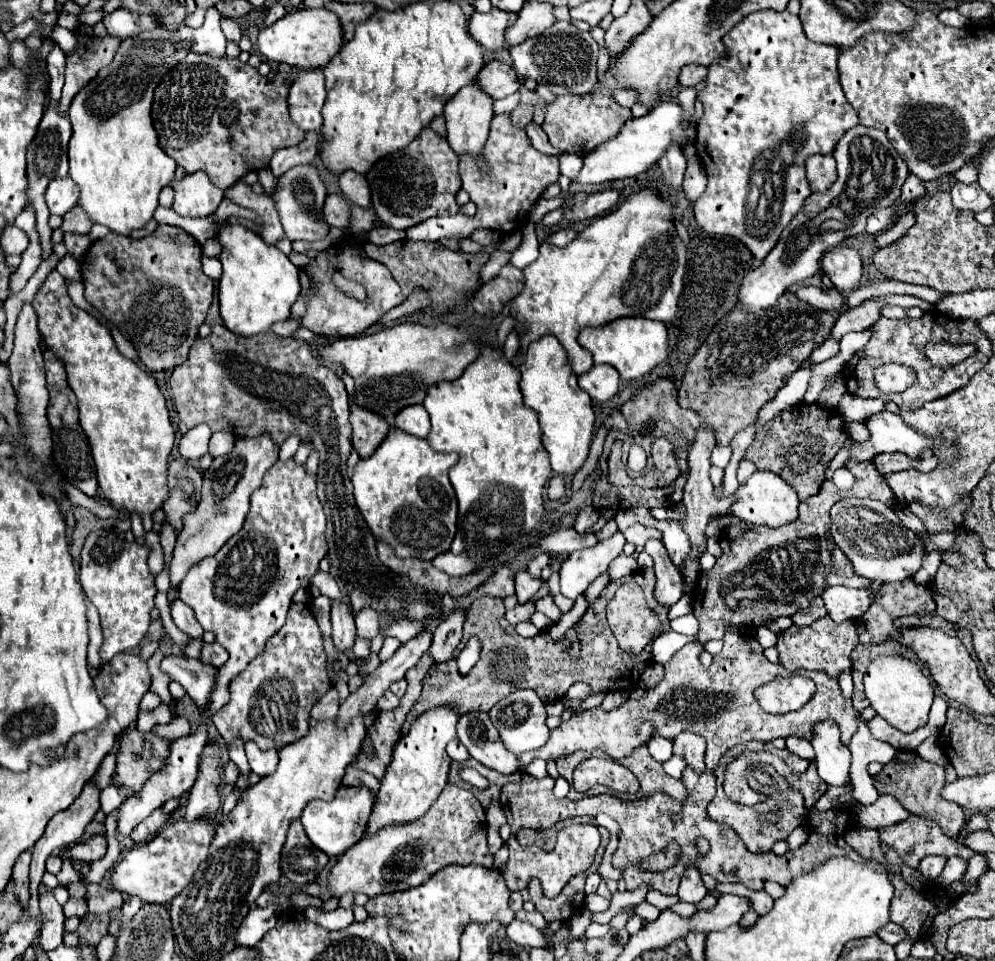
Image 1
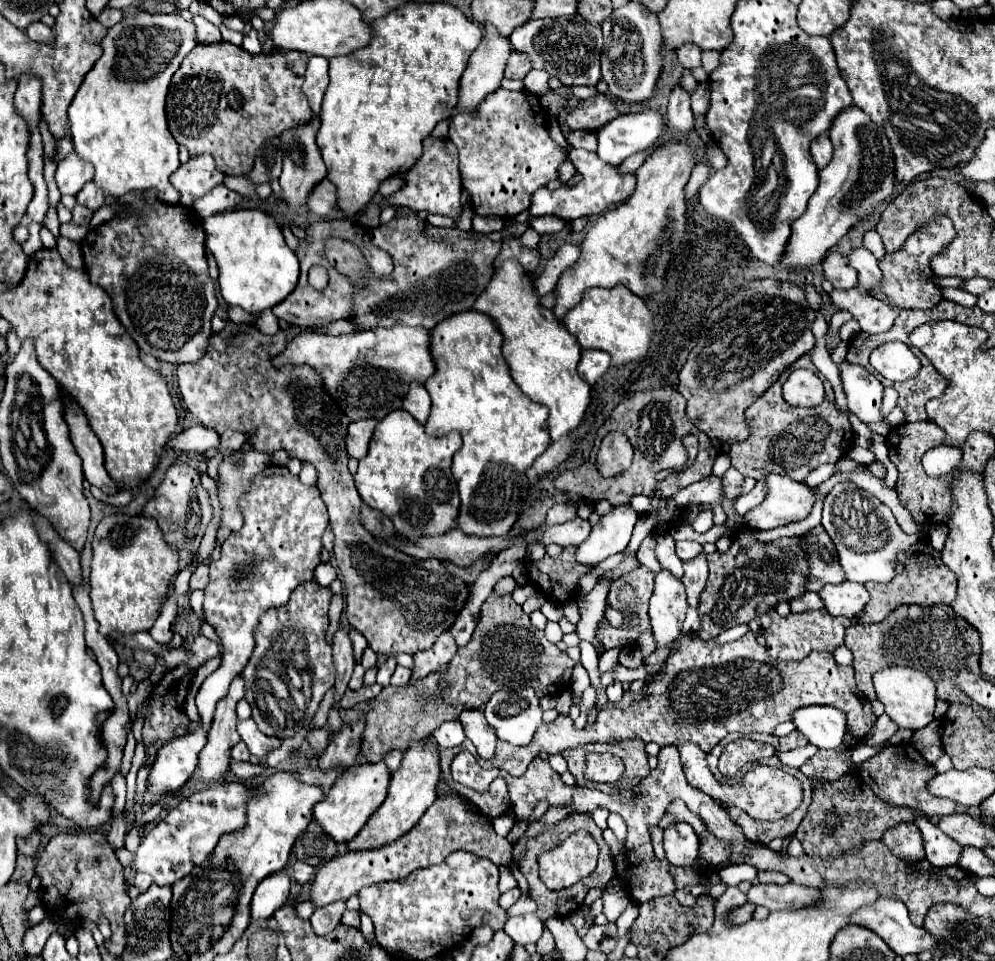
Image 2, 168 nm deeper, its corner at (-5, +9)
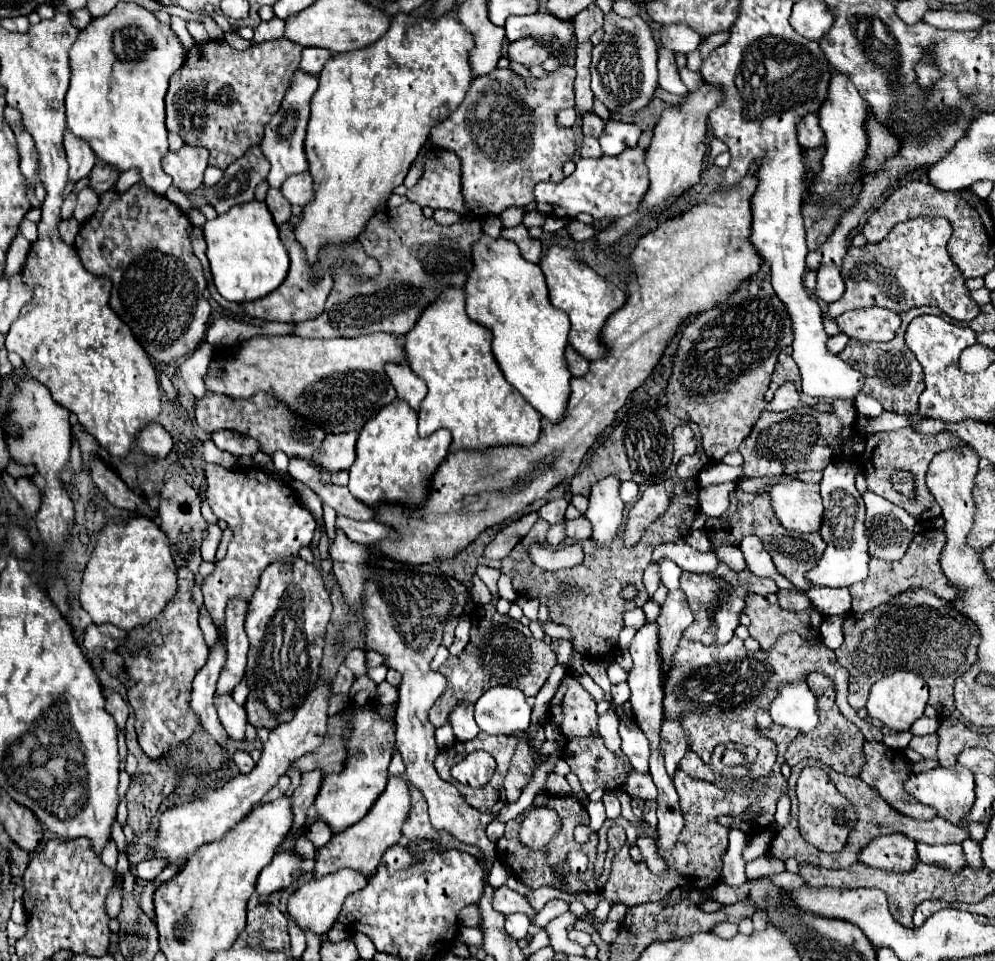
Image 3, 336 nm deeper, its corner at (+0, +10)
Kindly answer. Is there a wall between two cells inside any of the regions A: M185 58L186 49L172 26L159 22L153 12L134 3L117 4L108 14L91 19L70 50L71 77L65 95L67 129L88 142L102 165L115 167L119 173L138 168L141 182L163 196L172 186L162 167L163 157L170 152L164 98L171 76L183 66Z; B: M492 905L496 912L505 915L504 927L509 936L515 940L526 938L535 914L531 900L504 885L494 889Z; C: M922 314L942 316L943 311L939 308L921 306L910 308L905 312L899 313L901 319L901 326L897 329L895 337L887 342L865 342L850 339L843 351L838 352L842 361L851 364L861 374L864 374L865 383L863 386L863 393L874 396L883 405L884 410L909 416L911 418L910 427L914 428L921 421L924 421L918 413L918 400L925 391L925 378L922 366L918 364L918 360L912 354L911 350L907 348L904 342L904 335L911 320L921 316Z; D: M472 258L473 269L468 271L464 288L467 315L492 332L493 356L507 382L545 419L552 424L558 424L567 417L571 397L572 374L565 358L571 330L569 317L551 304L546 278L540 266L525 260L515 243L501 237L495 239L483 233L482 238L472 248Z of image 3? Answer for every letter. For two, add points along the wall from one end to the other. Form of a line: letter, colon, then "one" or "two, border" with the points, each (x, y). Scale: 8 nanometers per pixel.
A: one
B: two, border (506, 917), (512, 912), (523, 912), (531, 918)
C: one
D: one

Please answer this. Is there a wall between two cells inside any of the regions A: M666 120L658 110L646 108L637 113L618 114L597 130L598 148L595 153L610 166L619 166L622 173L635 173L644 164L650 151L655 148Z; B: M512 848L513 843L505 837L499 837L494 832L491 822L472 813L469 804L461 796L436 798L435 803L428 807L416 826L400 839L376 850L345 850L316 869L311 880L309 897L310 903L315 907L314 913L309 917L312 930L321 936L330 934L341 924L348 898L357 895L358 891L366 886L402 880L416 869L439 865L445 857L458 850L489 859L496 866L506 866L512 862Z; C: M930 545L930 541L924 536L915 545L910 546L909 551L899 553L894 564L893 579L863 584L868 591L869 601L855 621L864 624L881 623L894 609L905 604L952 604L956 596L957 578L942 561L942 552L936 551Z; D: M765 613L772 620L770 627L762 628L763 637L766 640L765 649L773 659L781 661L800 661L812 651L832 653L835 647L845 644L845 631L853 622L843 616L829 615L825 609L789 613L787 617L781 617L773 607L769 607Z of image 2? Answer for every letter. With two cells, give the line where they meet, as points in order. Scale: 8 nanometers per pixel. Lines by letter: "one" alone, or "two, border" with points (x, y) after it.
A: two, border (649, 151), (647, 149), (639, 150), (628, 156), (619, 166)
B: two, border (344, 902), (336, 900), (325, 906), (315, 908)
C: one
D: one

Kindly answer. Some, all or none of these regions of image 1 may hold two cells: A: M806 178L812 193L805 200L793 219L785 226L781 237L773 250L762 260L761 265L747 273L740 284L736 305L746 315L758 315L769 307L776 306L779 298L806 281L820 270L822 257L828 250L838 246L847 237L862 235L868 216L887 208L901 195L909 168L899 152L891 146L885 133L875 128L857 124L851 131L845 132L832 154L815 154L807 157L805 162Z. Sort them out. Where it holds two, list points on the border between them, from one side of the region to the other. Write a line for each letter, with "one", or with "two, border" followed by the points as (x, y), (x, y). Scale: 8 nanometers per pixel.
A: two, border (832, 154), (832, 158), (835, 161), (836, 179), (827, 191), (812, 193)

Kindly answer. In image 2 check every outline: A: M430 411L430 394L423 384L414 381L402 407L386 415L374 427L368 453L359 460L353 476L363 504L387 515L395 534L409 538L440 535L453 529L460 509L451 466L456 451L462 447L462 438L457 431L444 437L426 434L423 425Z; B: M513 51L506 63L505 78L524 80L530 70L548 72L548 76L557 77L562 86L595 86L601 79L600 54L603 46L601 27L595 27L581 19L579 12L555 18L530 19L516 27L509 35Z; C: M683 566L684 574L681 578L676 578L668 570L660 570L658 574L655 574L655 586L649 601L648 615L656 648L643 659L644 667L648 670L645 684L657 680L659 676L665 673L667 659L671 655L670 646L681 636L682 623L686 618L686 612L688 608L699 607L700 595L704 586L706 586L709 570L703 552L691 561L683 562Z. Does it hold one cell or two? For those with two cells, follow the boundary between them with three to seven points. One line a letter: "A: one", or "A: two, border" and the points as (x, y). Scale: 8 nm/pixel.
A: two, border (401, 407), (412, 416), (422, 425)
B: two, border (513, 50), (526, 53), (533, 69)
C: two, border (681, 578), (684, 593), (689, 607)

